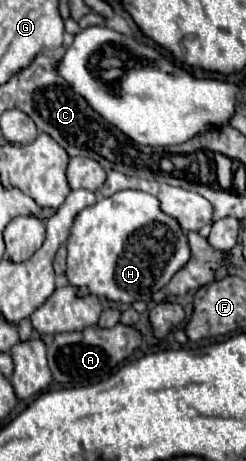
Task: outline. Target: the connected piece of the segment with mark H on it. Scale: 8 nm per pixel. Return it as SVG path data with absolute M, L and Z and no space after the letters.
M121 190L109 198L101 198L97 204L83 208L71 228L67 240L67 278L77 286L81 296L93 292L95 296L115 302L133 304L135 300L151 302L153 290L161 290L189 260L189 244L179 222L159 208L159 200L141 190Z

